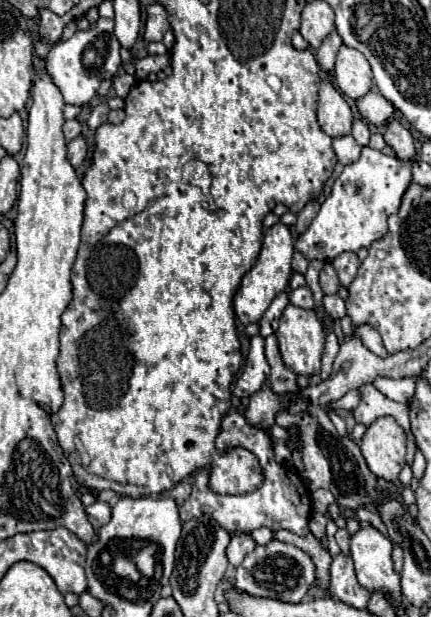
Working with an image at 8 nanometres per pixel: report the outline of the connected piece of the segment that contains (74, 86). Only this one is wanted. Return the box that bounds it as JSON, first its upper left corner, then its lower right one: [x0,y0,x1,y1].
[47,20,121,104]

